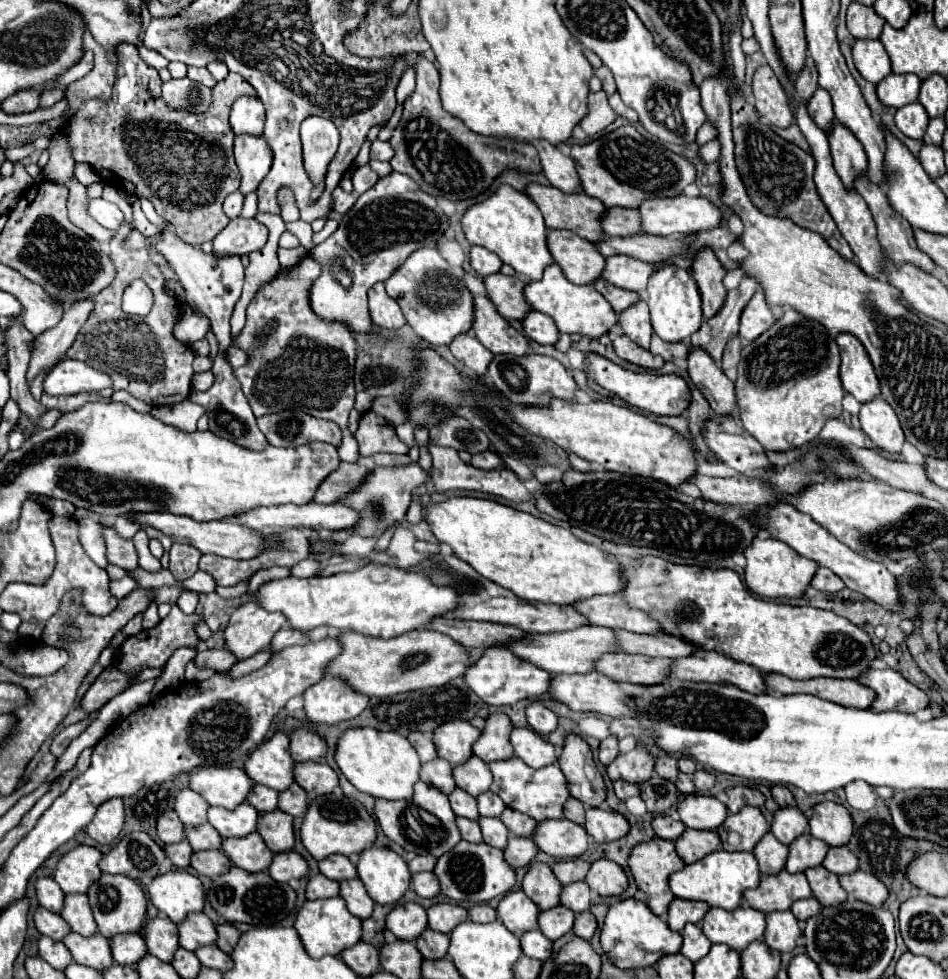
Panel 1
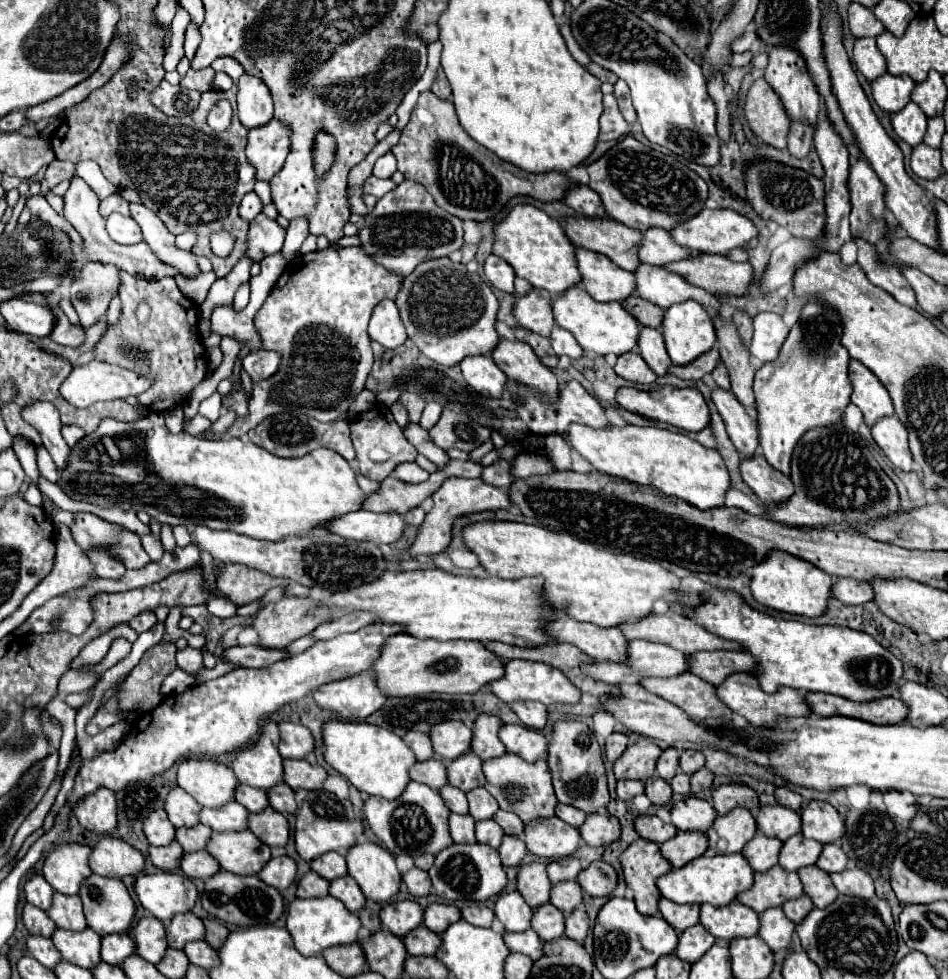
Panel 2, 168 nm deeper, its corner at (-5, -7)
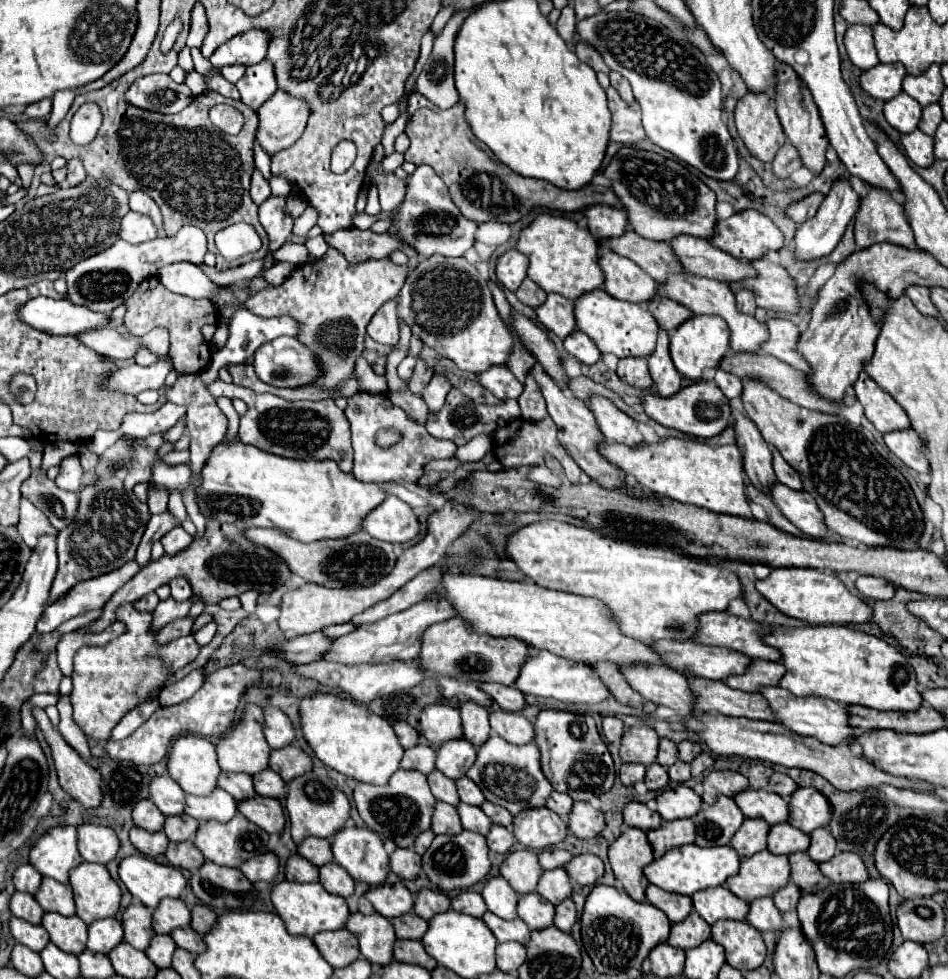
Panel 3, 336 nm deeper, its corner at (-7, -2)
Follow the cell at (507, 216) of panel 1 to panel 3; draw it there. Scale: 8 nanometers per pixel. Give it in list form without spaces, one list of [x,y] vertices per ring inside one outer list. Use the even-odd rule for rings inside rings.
[[[539,214],[535,222],[521,232],[517,250],[521,250],[529,258],[527,276],[537,282],[547,294],[555,292],[573,300],[581,294],[587,294],[589,290],[603,286],[603,270],[597,264],[599,242],[591,236],[589,230],[579,228],[571,218]]]

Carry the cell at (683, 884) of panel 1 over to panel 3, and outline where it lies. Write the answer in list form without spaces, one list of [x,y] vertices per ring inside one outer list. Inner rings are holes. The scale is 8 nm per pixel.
[[[689,844],[689,846],[677,846],[677,848],[669,850],[669,854],[663,854],[661,858],[653,860],[651,864],[645,866],[643,874],[651,884],[655,884],[667,892],[691,896],[699,890],[705,890],[711,886],[721,886],[729,876],[737,874],[737,870],[739,870],[739,856],[731,846],[701,848],[697,844]]]

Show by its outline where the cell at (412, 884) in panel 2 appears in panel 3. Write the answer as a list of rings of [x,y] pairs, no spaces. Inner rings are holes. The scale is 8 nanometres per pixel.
[[[395,848],[389,856],[389,868],[403,880],[413,880],[421,870],[421,856],[411,848]]]

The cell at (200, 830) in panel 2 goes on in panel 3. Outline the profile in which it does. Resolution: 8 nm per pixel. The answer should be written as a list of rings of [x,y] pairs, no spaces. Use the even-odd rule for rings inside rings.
[[[187,814],[181,816],[167,816],[165,824],[163,824],[163,832],[169,840],[173,842],[185,842],[191,840],[195,836],[199,828],[199,822]]]

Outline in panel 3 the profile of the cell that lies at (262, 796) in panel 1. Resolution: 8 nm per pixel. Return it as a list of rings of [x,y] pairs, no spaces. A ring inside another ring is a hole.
[[[221,772],[217,778],[217,786],[227,790],[235,800],[245,800],[245,798],[255,796],[253,780],[249,774],[225,774],[225,772]]]

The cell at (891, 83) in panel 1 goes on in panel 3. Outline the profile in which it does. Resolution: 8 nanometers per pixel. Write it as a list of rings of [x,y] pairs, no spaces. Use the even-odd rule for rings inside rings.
[[[879,64],[861,72],[861,88],[879,100],[889,100],[901,92],[905,68],[901,64]]]

